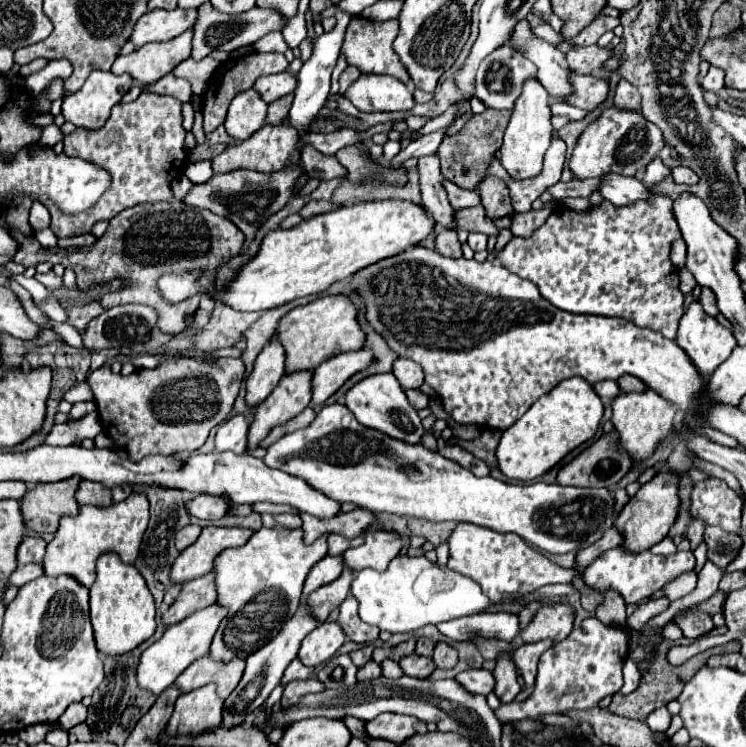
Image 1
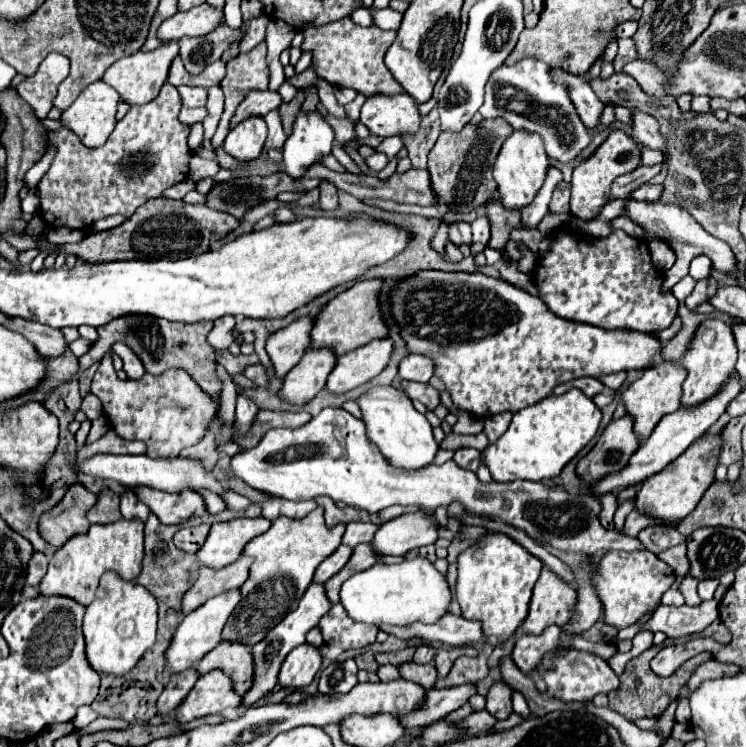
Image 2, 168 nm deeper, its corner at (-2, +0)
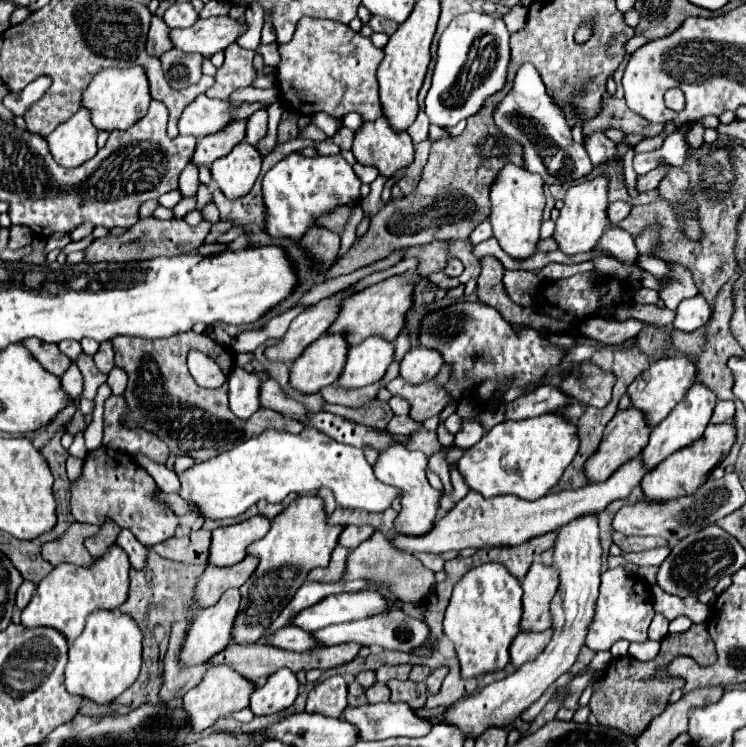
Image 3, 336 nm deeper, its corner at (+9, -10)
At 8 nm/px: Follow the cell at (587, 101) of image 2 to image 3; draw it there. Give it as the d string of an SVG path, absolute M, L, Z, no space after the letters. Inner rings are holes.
M594 132L592 136L586 136L584 148L586 148L594 166L598 166L598 164L606 162L608 158L616 156L616 144L610 138L606 138L602 132Z

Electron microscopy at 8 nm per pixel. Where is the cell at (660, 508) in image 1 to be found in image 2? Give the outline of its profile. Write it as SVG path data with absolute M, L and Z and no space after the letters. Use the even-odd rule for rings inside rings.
M705 434L697 442L693 442L667 470L661 470L659 474L647 478L647 482L641 484L637 492L637 508L643 510L643 514L651 514L657 518L663 518L667 524L677 526L687 514L695 510L699 504L701 496L705 490L713 484L715 480L715 468L719 462L719 452L721 452L721 434Z

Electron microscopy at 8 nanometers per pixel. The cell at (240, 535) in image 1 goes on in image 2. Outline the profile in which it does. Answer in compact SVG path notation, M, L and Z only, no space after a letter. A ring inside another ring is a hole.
M261 516L259 518L235 518L229 522L213 524L205 546L197 552L197 558L203 566L223 568L235 562L243 554L247 542L267 532L269 526L271 526L271 520L261 518Z

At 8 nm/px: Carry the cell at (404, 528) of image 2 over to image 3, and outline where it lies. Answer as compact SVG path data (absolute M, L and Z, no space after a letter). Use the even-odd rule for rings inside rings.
M642 452L622 464L606 482L588 484L578 490L562 490L554 494L546 494L540 500L520 500L514 495L499 495L494 498L484 498L476 492L468 492L450 512L442 518L434 520L434 526L424 536L404 536L400 532L392 532L388 538L394 548L404 552L430 552L440 554L446 550L462 550L462 548L492 548L492 546L514 546L526 542L528 538L558 530L560 526L586 516L586 514L600 514L608 508L610 502L628 498L632 488L640 484L644 474L652 468L644 468Z

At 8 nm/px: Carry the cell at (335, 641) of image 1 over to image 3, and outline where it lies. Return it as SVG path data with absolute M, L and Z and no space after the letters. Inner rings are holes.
M280 668L280 672L274 672L266 684L252 692L250 696L250 708L254 714L274 714L294 704L300 690L300 682L294 672L288 672L288 668Z

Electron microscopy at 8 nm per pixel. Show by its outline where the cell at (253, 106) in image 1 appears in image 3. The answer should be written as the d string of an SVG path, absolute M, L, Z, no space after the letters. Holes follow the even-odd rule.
M246 140L236 144L232 152L210 166L212 180L228 198L240 198L250 192L260 174L262 156Z

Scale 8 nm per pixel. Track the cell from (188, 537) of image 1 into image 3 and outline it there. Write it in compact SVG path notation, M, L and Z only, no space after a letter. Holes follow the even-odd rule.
M198 530L198 532L190 532L188 536L168 538L152 548L162 558L168 558L168 560L186 562L186 564L206 564L208 546L210 546L210 532Z

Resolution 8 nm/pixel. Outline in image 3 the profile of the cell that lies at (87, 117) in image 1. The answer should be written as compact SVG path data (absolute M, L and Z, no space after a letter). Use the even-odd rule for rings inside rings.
M80 106L80 110L60 124L46 140L54 160L66 168L74 168L96 154L96 136L98 130L90 122L88 110Z

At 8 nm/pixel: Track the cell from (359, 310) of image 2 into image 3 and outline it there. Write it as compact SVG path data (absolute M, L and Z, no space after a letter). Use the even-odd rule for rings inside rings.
M392 276L388 280L382 280L374 286L364 288L362 292L354 292L342 302L342 308L334 320L334 324L326 330L326 334L342 334L348 346L356 346L368 336L380 336L388 342L392 342L404 324L404 314L410 308L410 294L420 284L418 276Z

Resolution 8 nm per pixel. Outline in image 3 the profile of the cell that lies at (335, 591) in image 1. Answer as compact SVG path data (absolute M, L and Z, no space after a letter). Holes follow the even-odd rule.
M374 532L366 542L362 542L358 548L354 548L348 554L348 564L342 580L358 580L358 578L380 582L382 586L386 586L390 594L398 596L404 602L418 602L434 588L434 574L428 572L428 568L424 568L418 562L418 558L412 556L410 552L400 552L392 548L388 536L380 532Z

